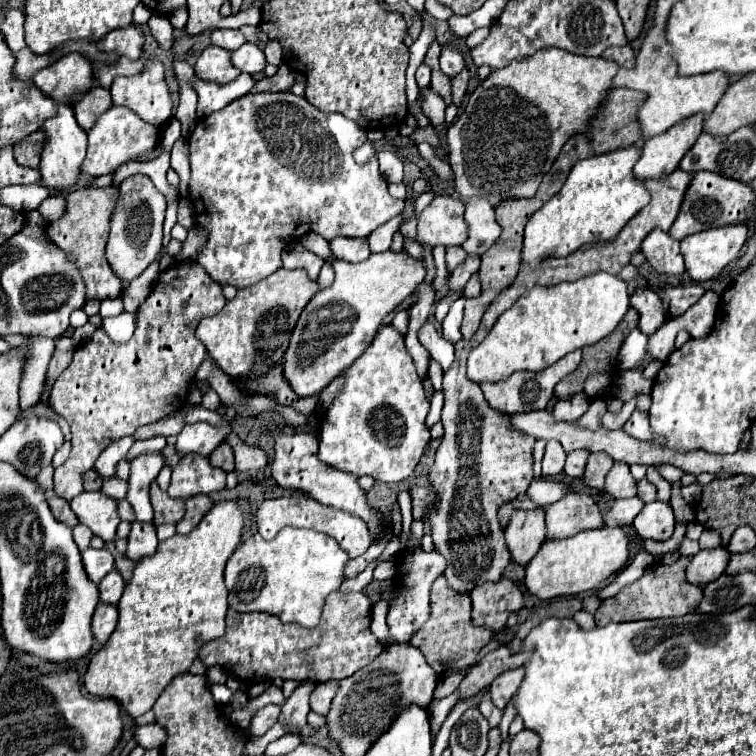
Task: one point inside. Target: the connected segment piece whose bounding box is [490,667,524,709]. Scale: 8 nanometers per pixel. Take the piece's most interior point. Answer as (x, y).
(502, 690)

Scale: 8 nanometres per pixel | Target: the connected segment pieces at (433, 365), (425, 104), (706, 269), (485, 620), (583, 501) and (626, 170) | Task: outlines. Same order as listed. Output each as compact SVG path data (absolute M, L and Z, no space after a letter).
M431 360L428 367L428 378L436 391L442 389L443 376L444 373L441 365L436 361Z
M430 87L424 89L422 93L422 111L424 115L430 119L430 123L434 127L442 125L444 123L444 111L446 111L446 103L440 95L436 95Z
M744 225L706 229L682 239L682 255L686 273L694 281L708 281L722 273L722 269L738 259L738 253L748 237Z
M502 577L498 583L484 583L472 593L472 623L500 631L506 627L508 615L522 609L522 591L516 583Z
M566 493L546 509L546 529L550 539L566 539L584 529L604 527L596 501L586 493Z
M632 145L578 161L560 193L530 217L524 233L524 263L536 267L548 257L566 257L580 245L614 239L622 227L650 203L650 191L632 171L640 155L642 151Z

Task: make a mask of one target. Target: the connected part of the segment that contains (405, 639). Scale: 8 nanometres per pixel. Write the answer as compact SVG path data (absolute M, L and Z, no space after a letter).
M424 549L414 551L412 555L412 571L408 575L398 575L394 585L398 591L396 603L390 607L388 611L388 627L390 627L390 635L386 639L378 639L378 643L382 643L382 647L390 647L394 645L404 645L410 643L414 631L418 631L422 627L422 623L426 623L426 619L430 617L430 587L432 581L436 577L440 577L446 569L446 559L442 555L438 555L438 551L426 553Z

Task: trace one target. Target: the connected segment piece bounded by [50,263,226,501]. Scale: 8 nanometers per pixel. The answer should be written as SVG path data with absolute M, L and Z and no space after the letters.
M176 263L176 265L168 267L166 271L162 271L162 275L158 277L158 281L156 281L156 285L154 285L152 289L154 289L154 291L148 295L148 299L146 299L146 301L140 305L140 309L136 311L136 319L138 319L138 321L136 321L136 331L134 331L134 335L132 335L132 339L130 339L128 343L114 343L114 341L110 341L110 338L102 327L97 328L92 339L90 339L88 343L84 343L82 347L76 349L70 367L56 379L56 383L54 383L54 387L52 387L50 405L52 405L52 409L54 409L58 415L62 415L62 417L70 423L70 429L72 429L72 451L70 451L70 457L68 457L68 461L66 461L62 467L58 467L56 473L54 473L54 491L56 491L56 495L64 497L66 501L72 501L74 497L78 497L78 495L82 493L82 475L84 475L88 469L94 467L94 461L98 459L98 455L100 455L114 439L122 439L122 437L126 437L126 435L132 435L138 427L150 425L150 423L154 423L154 421L158 421L158 419L162 419L162 417L166 417L166 415L172 415L172 413L180 411L180 409L186 405L186 399L184 399L184 397L188 395L190 379L194 377L194 373L196 373L196 369L200 367L200 363L206 359L206 347L196 339L194 331L196 331L196 325L198 325L204 317L216 315L216 313L222 311L222 307L226 305L226 297L222 295L222 287L220 287L218 283L214 283L214 281L210 279L210 275L208 275L198 263Z

